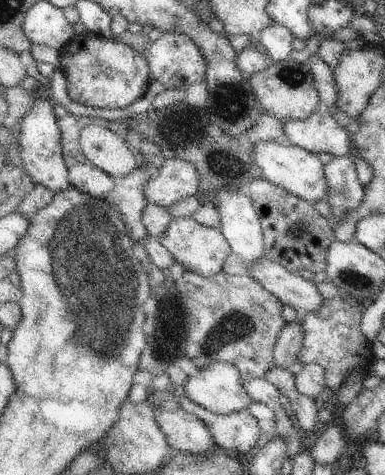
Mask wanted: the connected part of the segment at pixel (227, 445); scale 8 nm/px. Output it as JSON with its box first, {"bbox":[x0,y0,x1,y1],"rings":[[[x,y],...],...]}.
{"bbox":[181,399,262,453],"rings":[[[188,399],[181,407],[189,413],[195,413],[197,419],[201,419],[205,427],[209,427],[209,433],[219,447],[237,453],[248,453],[258,445],[262,432],[257,419],[248,408],[231,414],[215,414]]]}

